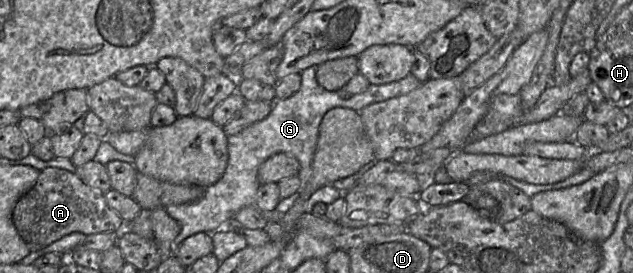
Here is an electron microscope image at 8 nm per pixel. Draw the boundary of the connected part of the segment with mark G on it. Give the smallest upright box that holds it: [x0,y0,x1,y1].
[166,66,424,247]

